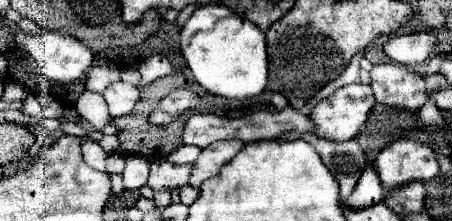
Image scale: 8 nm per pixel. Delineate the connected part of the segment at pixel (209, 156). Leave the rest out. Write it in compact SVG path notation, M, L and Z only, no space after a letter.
M234 139L234 141L218 141L218 143L212 143L210 147L202 149L200 157L194 163L190 185L200 187L206 179L216 177L220 173L220 167L224 167L224 163L232 161L232 157L236 157L236 153L240 153L244 147L246 147L246 143L240 143L238 139Z

